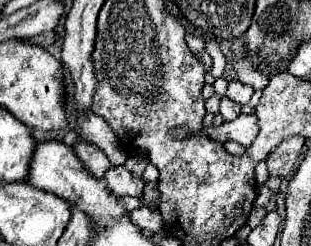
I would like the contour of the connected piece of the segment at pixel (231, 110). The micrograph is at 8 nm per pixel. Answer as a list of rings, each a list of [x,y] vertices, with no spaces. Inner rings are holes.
[[[227,96],[225,98],[221,98],[221,116],[223,116],[223,120],[235,120],[239,114],[241,114],[241,104],[237,104],[237,102],[231,102]]]

